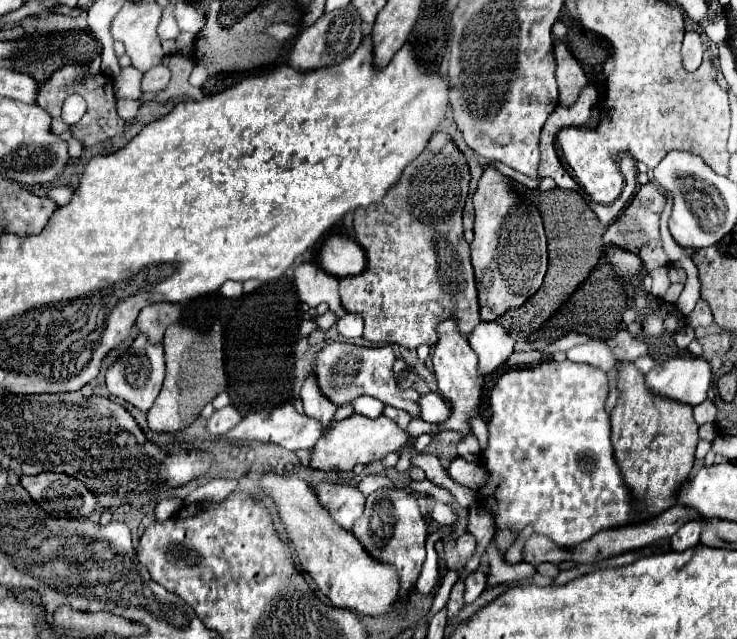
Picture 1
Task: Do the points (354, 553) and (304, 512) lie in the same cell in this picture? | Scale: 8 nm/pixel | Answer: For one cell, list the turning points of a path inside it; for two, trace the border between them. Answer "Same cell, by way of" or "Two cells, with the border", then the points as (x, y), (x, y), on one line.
Same cell, by way of (314, 523)

